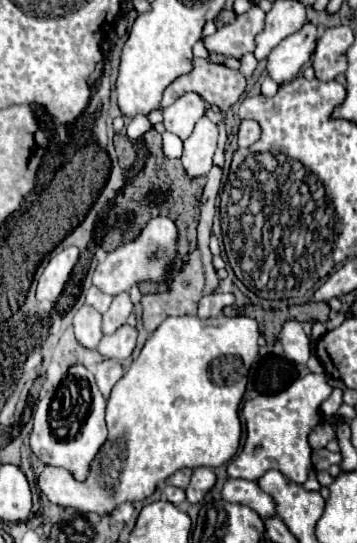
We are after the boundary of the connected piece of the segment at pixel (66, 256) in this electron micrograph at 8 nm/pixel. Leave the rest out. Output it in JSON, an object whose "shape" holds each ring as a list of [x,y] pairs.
{"shape":[[[69,246],[65,250],[61,250],[59,254],[51,256],[51,260],[49,260],[47,268],[43,270],[39,284],[37,284],[37,300],[57,301],[70,277],[75,262],[77,262],[77,258],[79,258],[77,246]]]}

